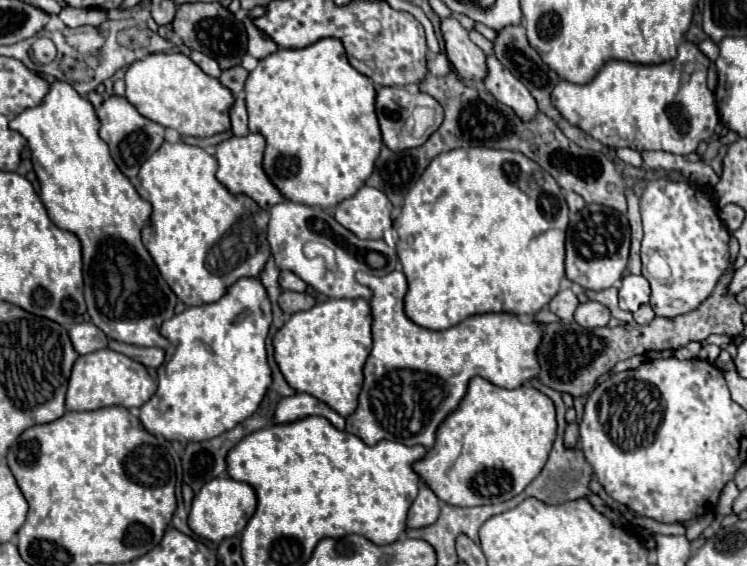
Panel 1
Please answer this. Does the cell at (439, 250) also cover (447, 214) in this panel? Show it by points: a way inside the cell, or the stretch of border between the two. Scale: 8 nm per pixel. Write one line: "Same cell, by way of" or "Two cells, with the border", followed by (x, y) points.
Same cell, by way of (451, 235)

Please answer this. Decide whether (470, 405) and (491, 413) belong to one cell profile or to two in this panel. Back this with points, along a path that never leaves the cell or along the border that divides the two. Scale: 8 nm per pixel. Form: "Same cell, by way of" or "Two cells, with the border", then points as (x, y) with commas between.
Same cell, by way of (474, 417)

